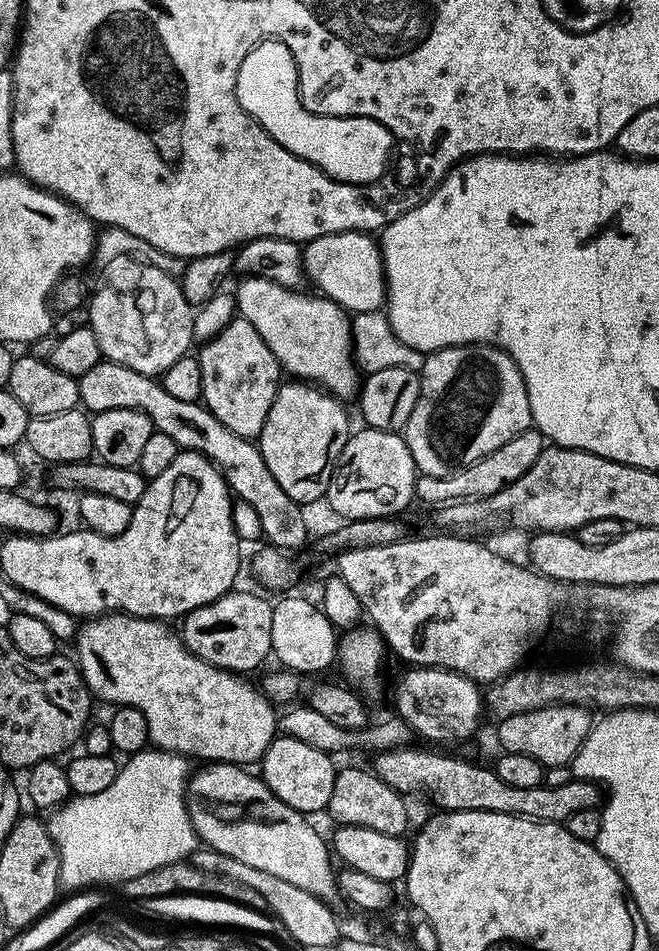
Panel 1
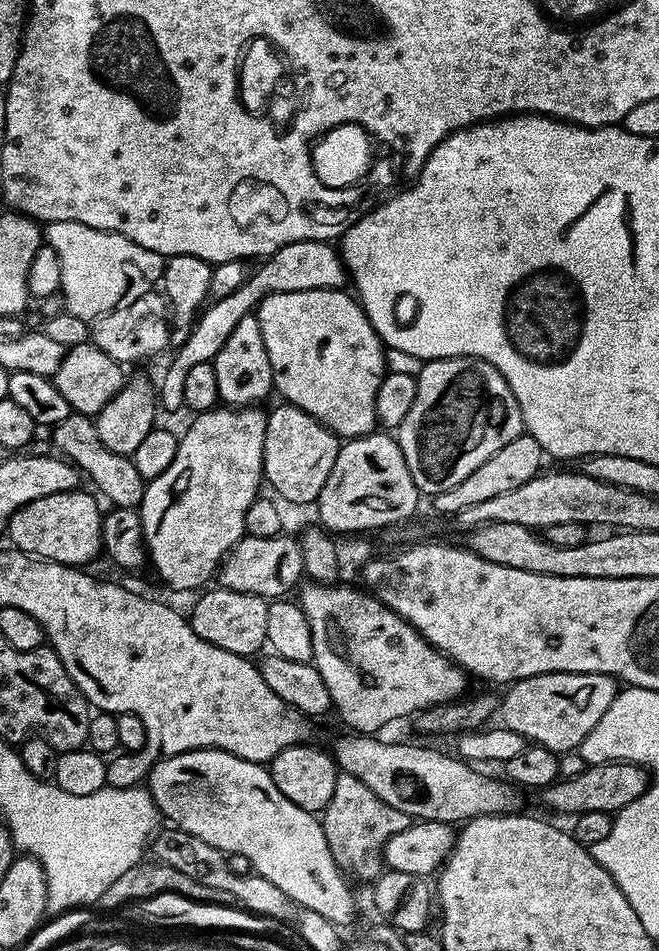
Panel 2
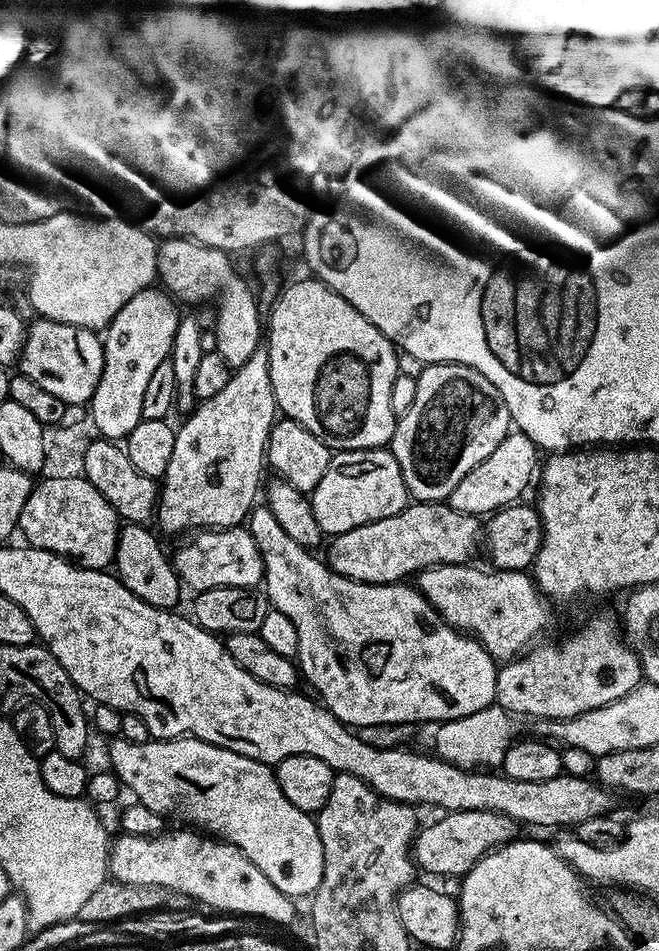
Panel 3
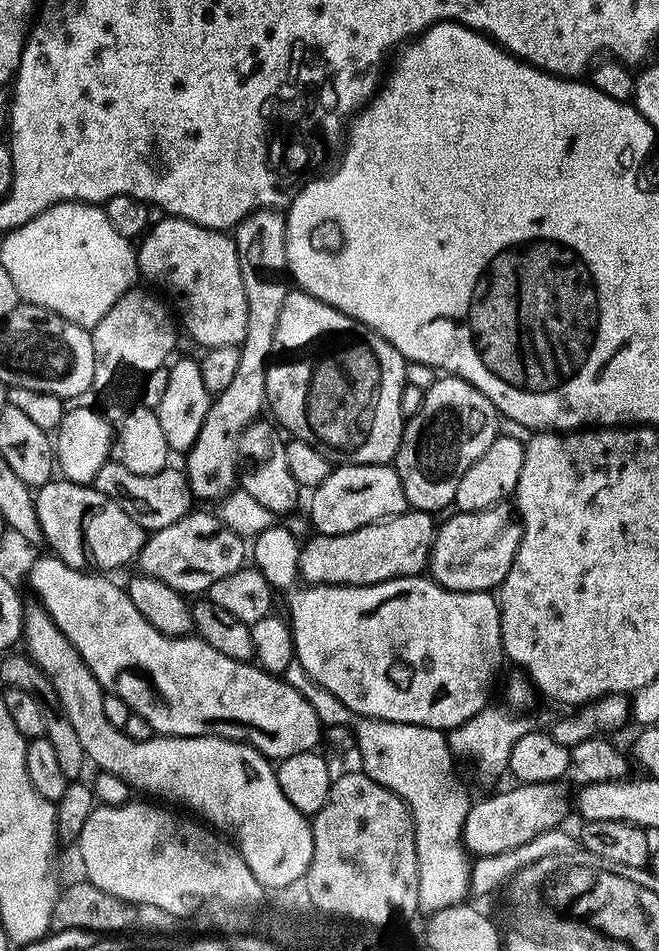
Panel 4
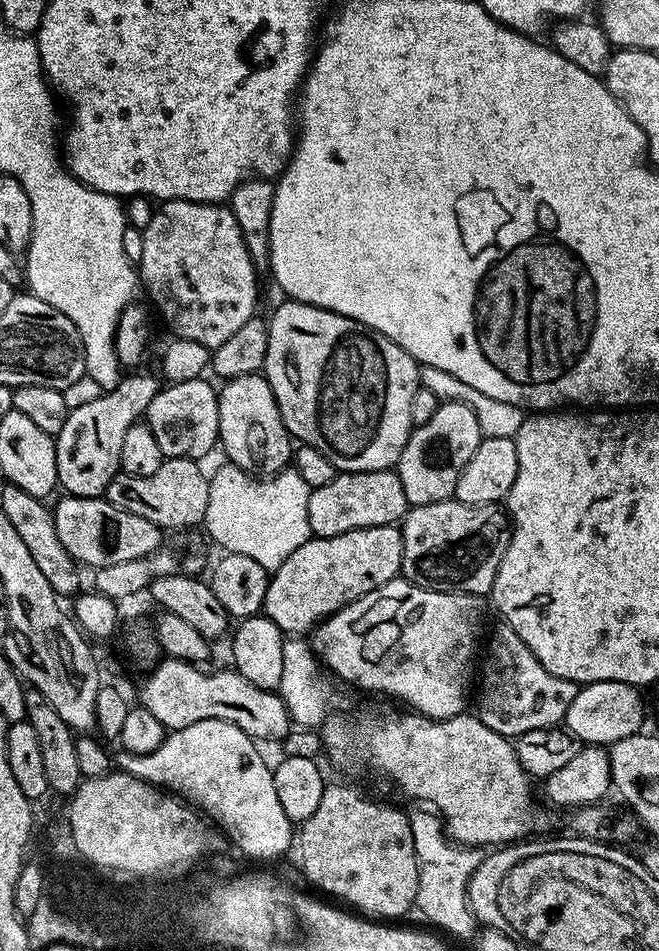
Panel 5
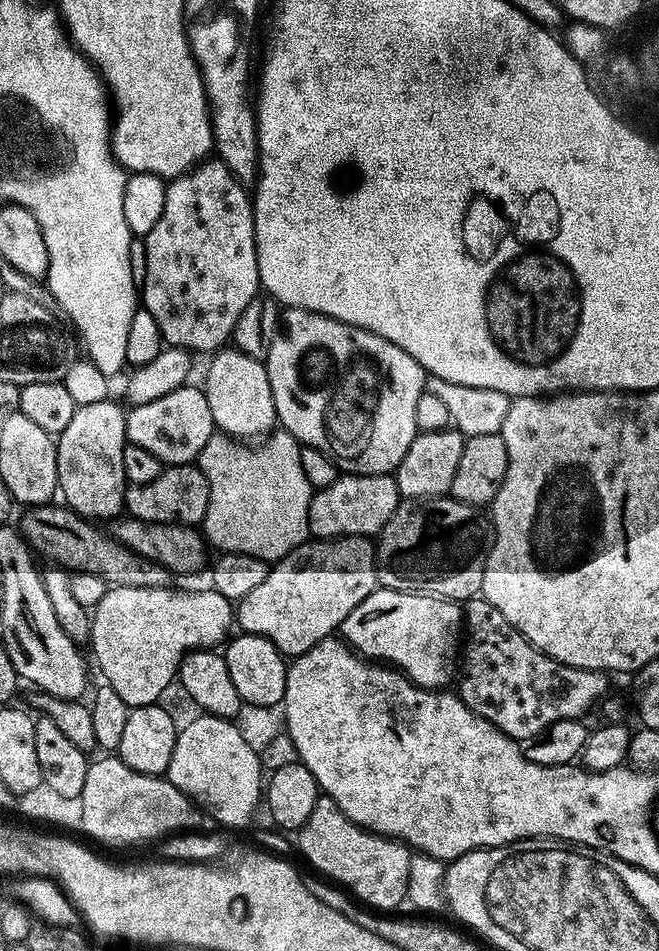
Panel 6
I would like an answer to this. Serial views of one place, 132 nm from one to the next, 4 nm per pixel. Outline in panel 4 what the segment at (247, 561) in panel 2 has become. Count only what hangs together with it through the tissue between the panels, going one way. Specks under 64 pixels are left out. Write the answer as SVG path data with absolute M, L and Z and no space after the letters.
M193 510L178 518L178 522L151 533L140 551L139 564L139 575L158 578L160 582L166 582L166 586L174 586L174 590L185 594L204 594L218 582L218 578L226 578L226 574L234 574L245 567L246 540L228 524L222 523L219 515Z

